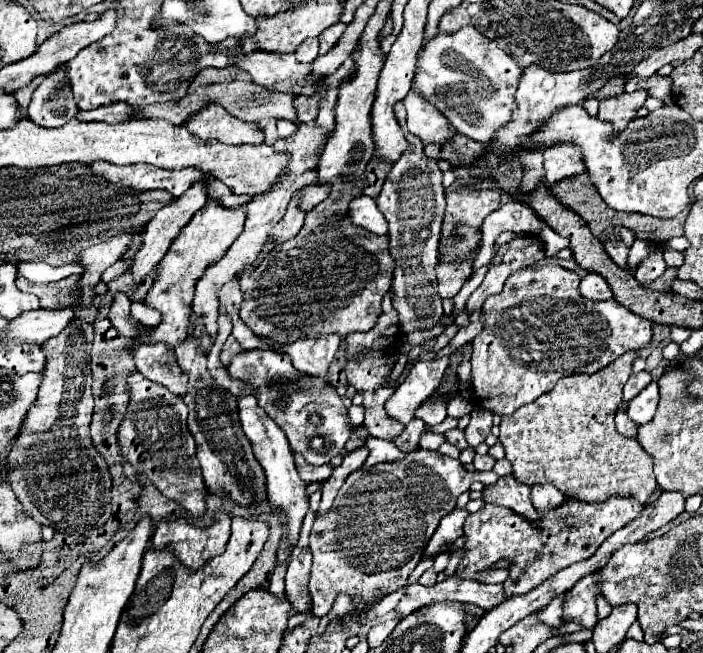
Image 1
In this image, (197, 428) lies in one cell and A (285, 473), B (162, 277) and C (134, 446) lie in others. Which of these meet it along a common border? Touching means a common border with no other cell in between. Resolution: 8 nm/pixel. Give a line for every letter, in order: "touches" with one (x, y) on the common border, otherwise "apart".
A: touches (251, 447)
B: touches (181, 342)
C: touches (194, 444)

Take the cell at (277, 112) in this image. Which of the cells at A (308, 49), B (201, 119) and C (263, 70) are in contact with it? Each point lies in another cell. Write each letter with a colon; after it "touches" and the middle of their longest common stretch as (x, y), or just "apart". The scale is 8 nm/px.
A: apart
B: touches (222, 108)
C: touches (272, 90)

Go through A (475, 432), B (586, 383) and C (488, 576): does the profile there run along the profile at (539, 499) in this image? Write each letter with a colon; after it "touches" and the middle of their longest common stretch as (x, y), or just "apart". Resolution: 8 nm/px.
A: apart
B: touches (552, 484)
C: apart

